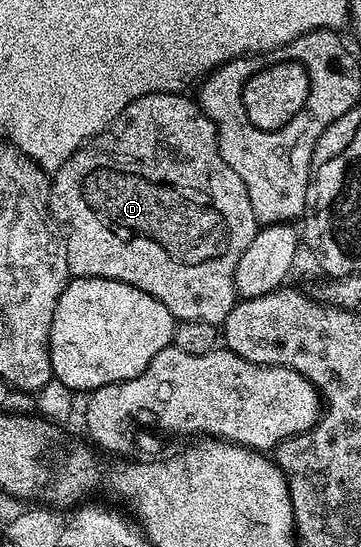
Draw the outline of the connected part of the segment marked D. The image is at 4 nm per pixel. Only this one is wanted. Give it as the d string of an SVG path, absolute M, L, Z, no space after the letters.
M149 93L140 99L136 99L119 117L110 124L106 130L92 141L86 142L81 149L75 151L66 160L64 167L60 167L54 174L50 183L50 212L62 221L67 221L74 228L68 249L70 272L74 277L103 277L113 281L123 281L164 303L168 311L178 321L199 321L218 327L226 320L236 302L236 290L234 287L234 272L236 263L240 263L240 255L252 243L252 239L258 235L260 223L252 211L252 203L248 199L248 193L244 187L244 181L240 175L224 163L224 159L218 150L218 132L215 125L201 105L193 98L178 93Z

